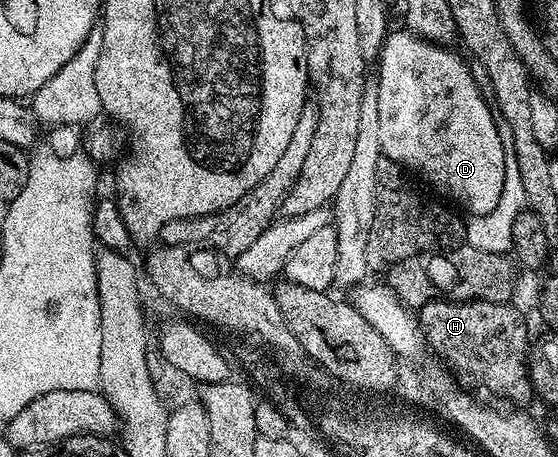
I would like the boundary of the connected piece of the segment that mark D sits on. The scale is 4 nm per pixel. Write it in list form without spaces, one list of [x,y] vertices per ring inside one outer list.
[[[409,31],[401,32],[387,36],[376,62],[382,156],[411,174],[419,173],[432,188],[447,193],[456,204],[463,205],[467,214],[484,215],[500,203],[500,191],[504,191],[504,146],[500,144],[502,130],[495,110],[484,93],[482,98],[469,67],[450,47],[424,41]]]

